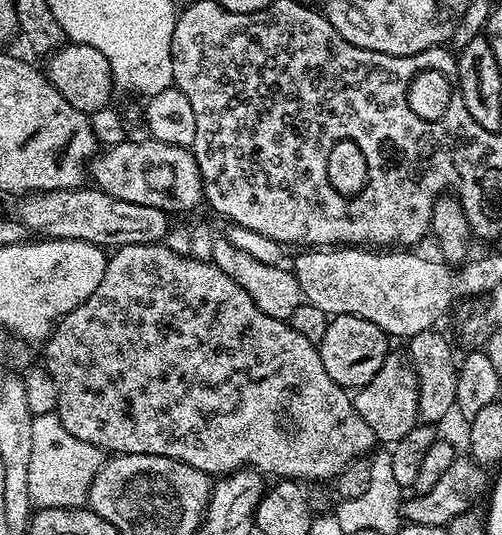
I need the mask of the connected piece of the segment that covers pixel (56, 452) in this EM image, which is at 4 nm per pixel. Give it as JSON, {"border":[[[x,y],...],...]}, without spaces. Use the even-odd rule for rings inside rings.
{"border":[[[55,414],[34,415],[31,426],[31,467],[27,486],[37,508],[79,508],[88,501],[89,487],[103,463],[102,449],[75,438]]]}

